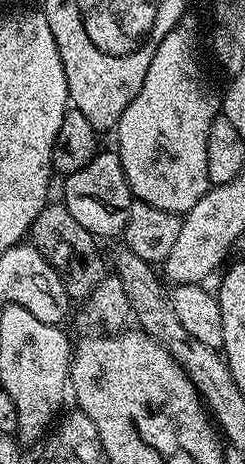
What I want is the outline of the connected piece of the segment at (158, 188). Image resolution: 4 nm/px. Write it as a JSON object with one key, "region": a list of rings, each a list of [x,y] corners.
{"region":[[[188,21],[179,22],[167,37],[163,37],[163,41],[159,41],[159,49],[155,49],[155,57],[151,57],[151,65],[147,68],[147,77],[143,77],[143,89],[139,89],[135,101],[127,105],[125,118],[119,120],[115,128],[115,150],[123,161],[123,173],[127,173],[134,200],[150,203],[155,209],[167,210],[180,217],[191,210],[211,188],[207,173],[207,137],[217,118],[219,99],[213,96],[201,72],[197,31]]]}

